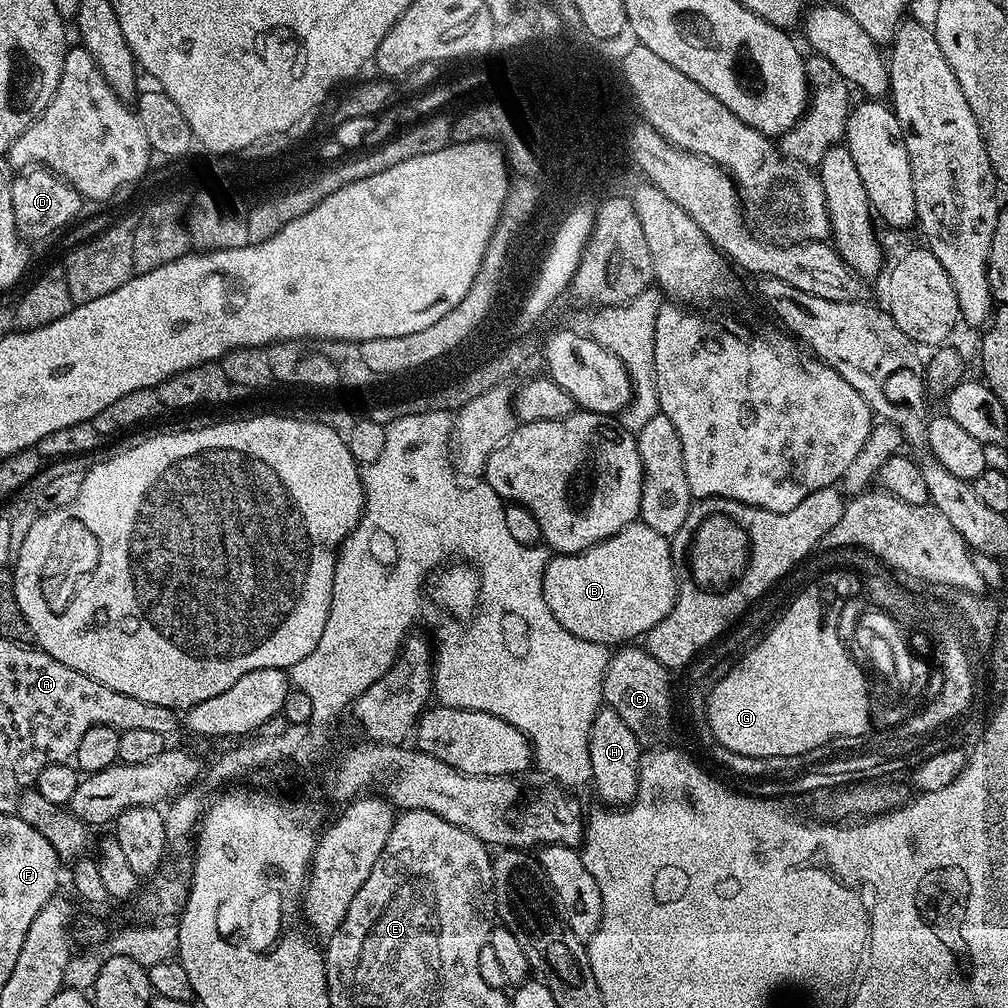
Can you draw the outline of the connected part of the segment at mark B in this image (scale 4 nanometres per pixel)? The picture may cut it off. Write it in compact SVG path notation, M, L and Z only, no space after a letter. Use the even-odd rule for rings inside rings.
M633 522L618 534L590 546L585 552L556 554L544 565L544 597L550 614L578 638L609 646L624 646L635 636L643 637L670 610L676 601L676 566L672 563L669 537L650 530L650 526Z

